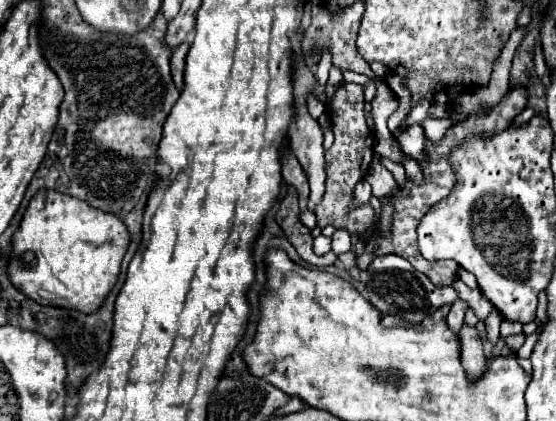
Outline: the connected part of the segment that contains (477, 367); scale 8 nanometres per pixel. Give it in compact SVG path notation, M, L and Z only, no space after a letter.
M471 325L461 327L459 339L461 339L461 363L469 379L477 379L487 365L487 359L483 355L483 341L479 339L477 329Z

